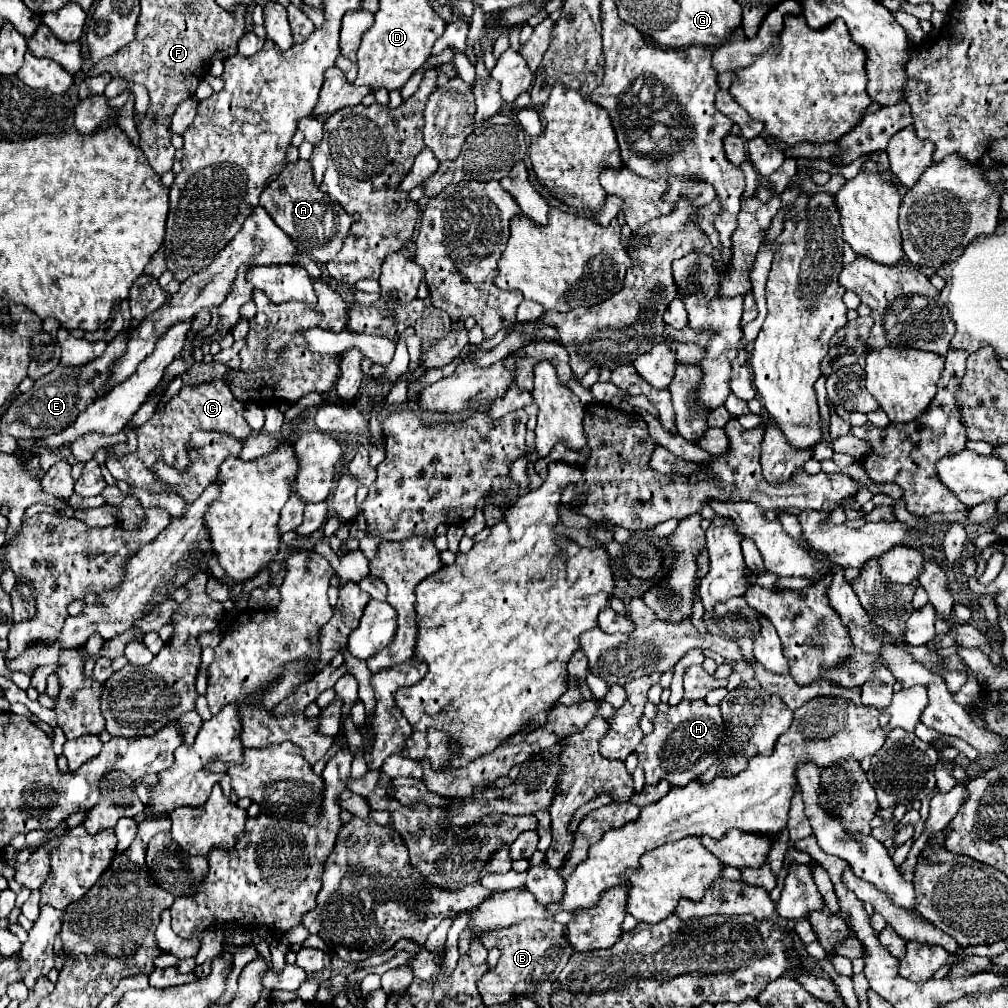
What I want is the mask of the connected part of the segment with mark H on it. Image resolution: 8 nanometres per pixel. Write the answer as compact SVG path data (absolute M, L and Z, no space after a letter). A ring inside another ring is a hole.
M682 699L676 707L670 707L668 713L656 715L654 731L642 739L642 743L636 747L636 753L648 783L668 779L670 785L688 785L700 773L706 773L718 763L718 759L724 755L722 747L726 747L726 743L728 733L720 717L720 707L710 707L704 699Z

